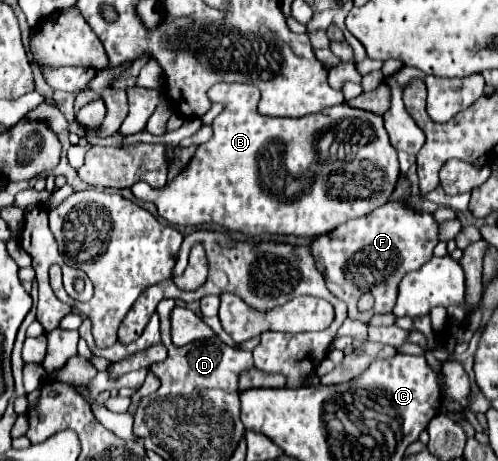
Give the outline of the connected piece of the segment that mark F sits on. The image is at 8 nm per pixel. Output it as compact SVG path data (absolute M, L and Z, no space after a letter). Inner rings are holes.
M388 201L368 215L340 225L338 229L334 229L334 233L318 237L310 245L310 249L318 269L324 273L328 289L332 289L342 301L346 301L348 317L368 323L372 315L392 311L396 303L398 283L406 273L420 269L428 259L432 259L436 243L438 223L430 213L414 213L400 201ZM364 291L370 291L376 303L370 311L360 313L356 303Z

